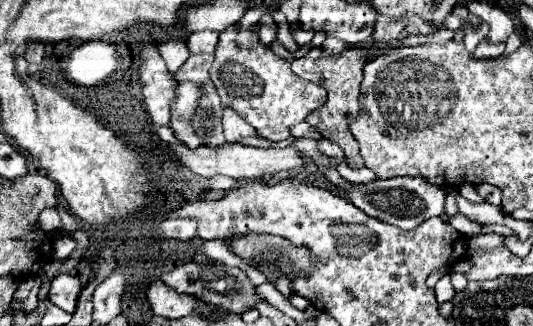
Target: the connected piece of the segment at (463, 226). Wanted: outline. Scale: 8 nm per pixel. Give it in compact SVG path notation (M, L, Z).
M456 214L454 218L450 218L450 224L452 224L458 232L462 232L462 234L466 234L466 236L476 236L476 234L482 232L482 226L470 222L470 220L468 220L466 216L462 216L462 214Z

